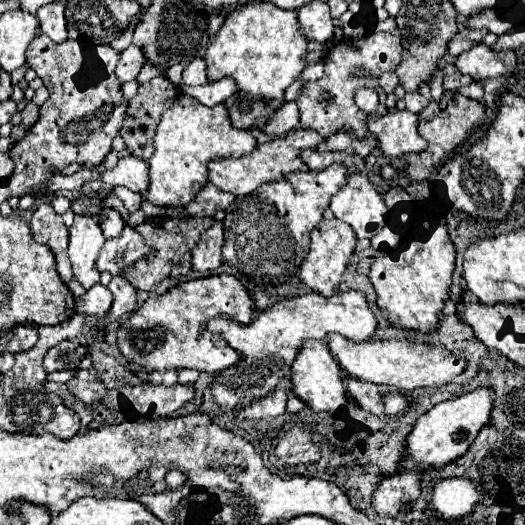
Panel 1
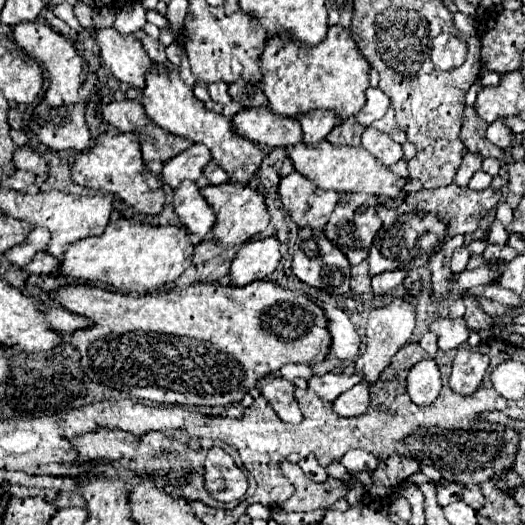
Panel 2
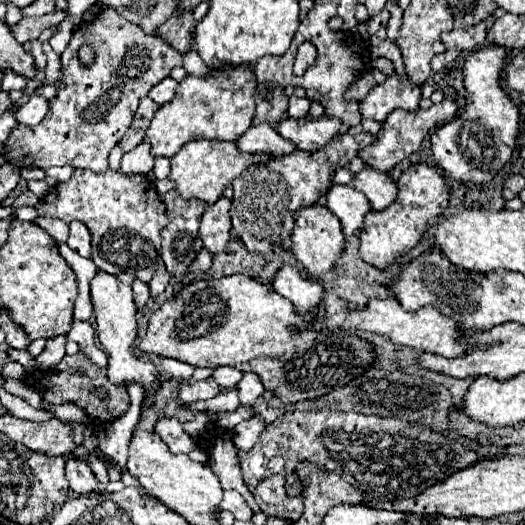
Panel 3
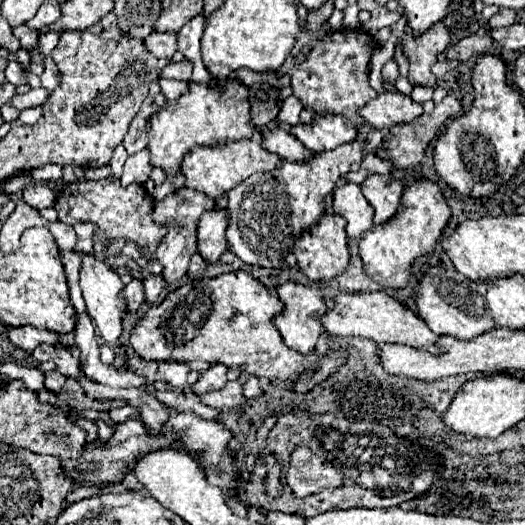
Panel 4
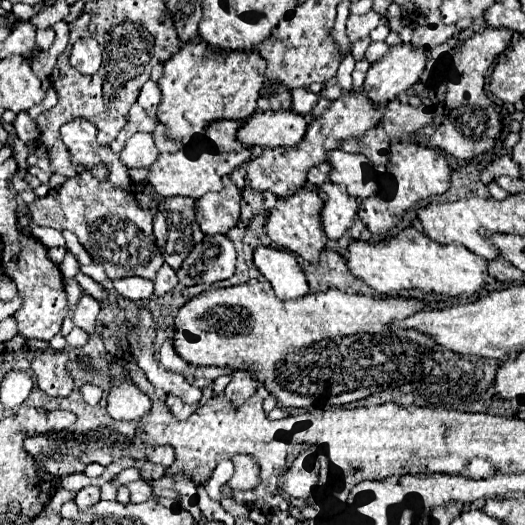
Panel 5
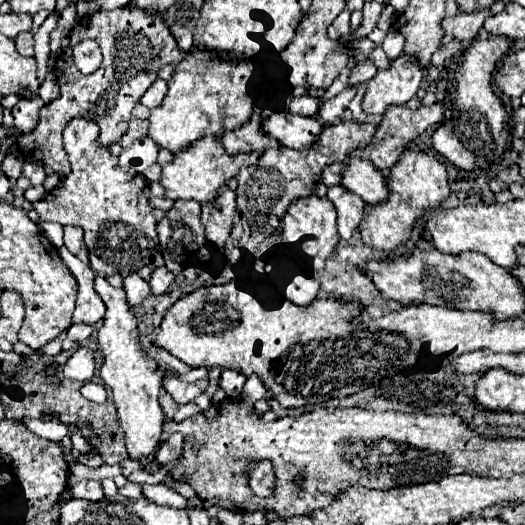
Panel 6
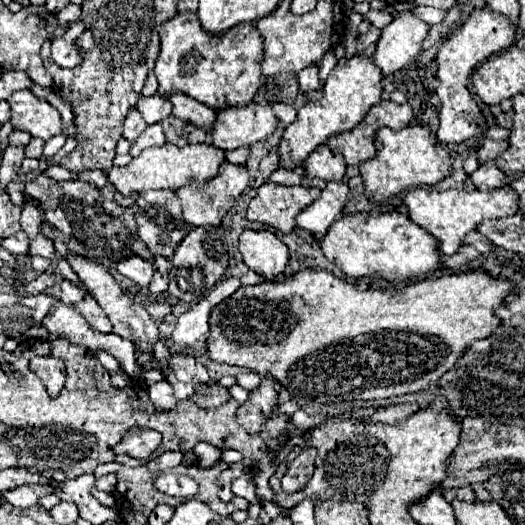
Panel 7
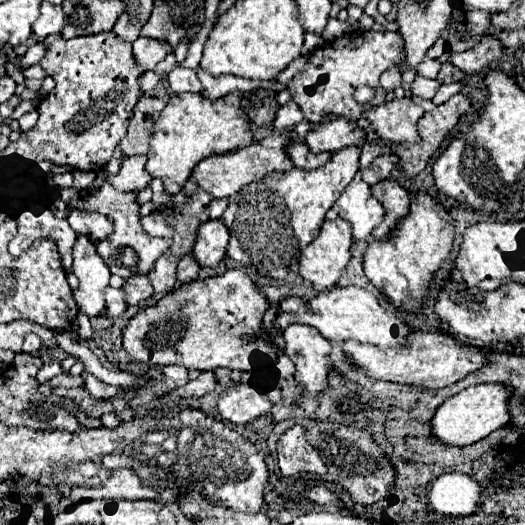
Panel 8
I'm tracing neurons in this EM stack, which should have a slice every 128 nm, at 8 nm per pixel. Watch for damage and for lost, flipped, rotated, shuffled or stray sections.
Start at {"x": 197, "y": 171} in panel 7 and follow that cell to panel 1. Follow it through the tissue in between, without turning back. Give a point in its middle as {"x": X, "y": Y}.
{"x": 241, "y": 176}

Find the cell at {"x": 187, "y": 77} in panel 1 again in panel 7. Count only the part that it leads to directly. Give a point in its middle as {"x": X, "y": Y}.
{"x": 153, "y": 109}

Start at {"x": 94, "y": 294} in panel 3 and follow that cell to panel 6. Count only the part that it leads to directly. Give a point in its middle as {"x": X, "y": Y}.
{"x": 136, "y": 380}

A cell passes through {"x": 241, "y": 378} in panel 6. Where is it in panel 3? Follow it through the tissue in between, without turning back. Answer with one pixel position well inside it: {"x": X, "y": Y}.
{"x": 226, "y": 377}

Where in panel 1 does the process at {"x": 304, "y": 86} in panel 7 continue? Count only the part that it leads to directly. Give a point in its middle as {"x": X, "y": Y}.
{"x": 286, "y": 120}

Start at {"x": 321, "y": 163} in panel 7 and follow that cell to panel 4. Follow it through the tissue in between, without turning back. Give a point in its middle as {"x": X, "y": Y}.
{"x": 384, "y": 193}

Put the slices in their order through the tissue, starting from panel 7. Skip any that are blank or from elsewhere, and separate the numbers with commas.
7, 2, 5, 6, 3, 4, 8, 1

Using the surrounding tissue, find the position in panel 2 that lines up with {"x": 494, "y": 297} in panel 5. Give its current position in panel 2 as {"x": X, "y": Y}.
{"x": 30, "y": 297}

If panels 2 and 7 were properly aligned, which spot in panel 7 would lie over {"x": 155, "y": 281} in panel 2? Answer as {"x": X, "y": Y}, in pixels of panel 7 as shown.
{"x": 369, "y": 281}

